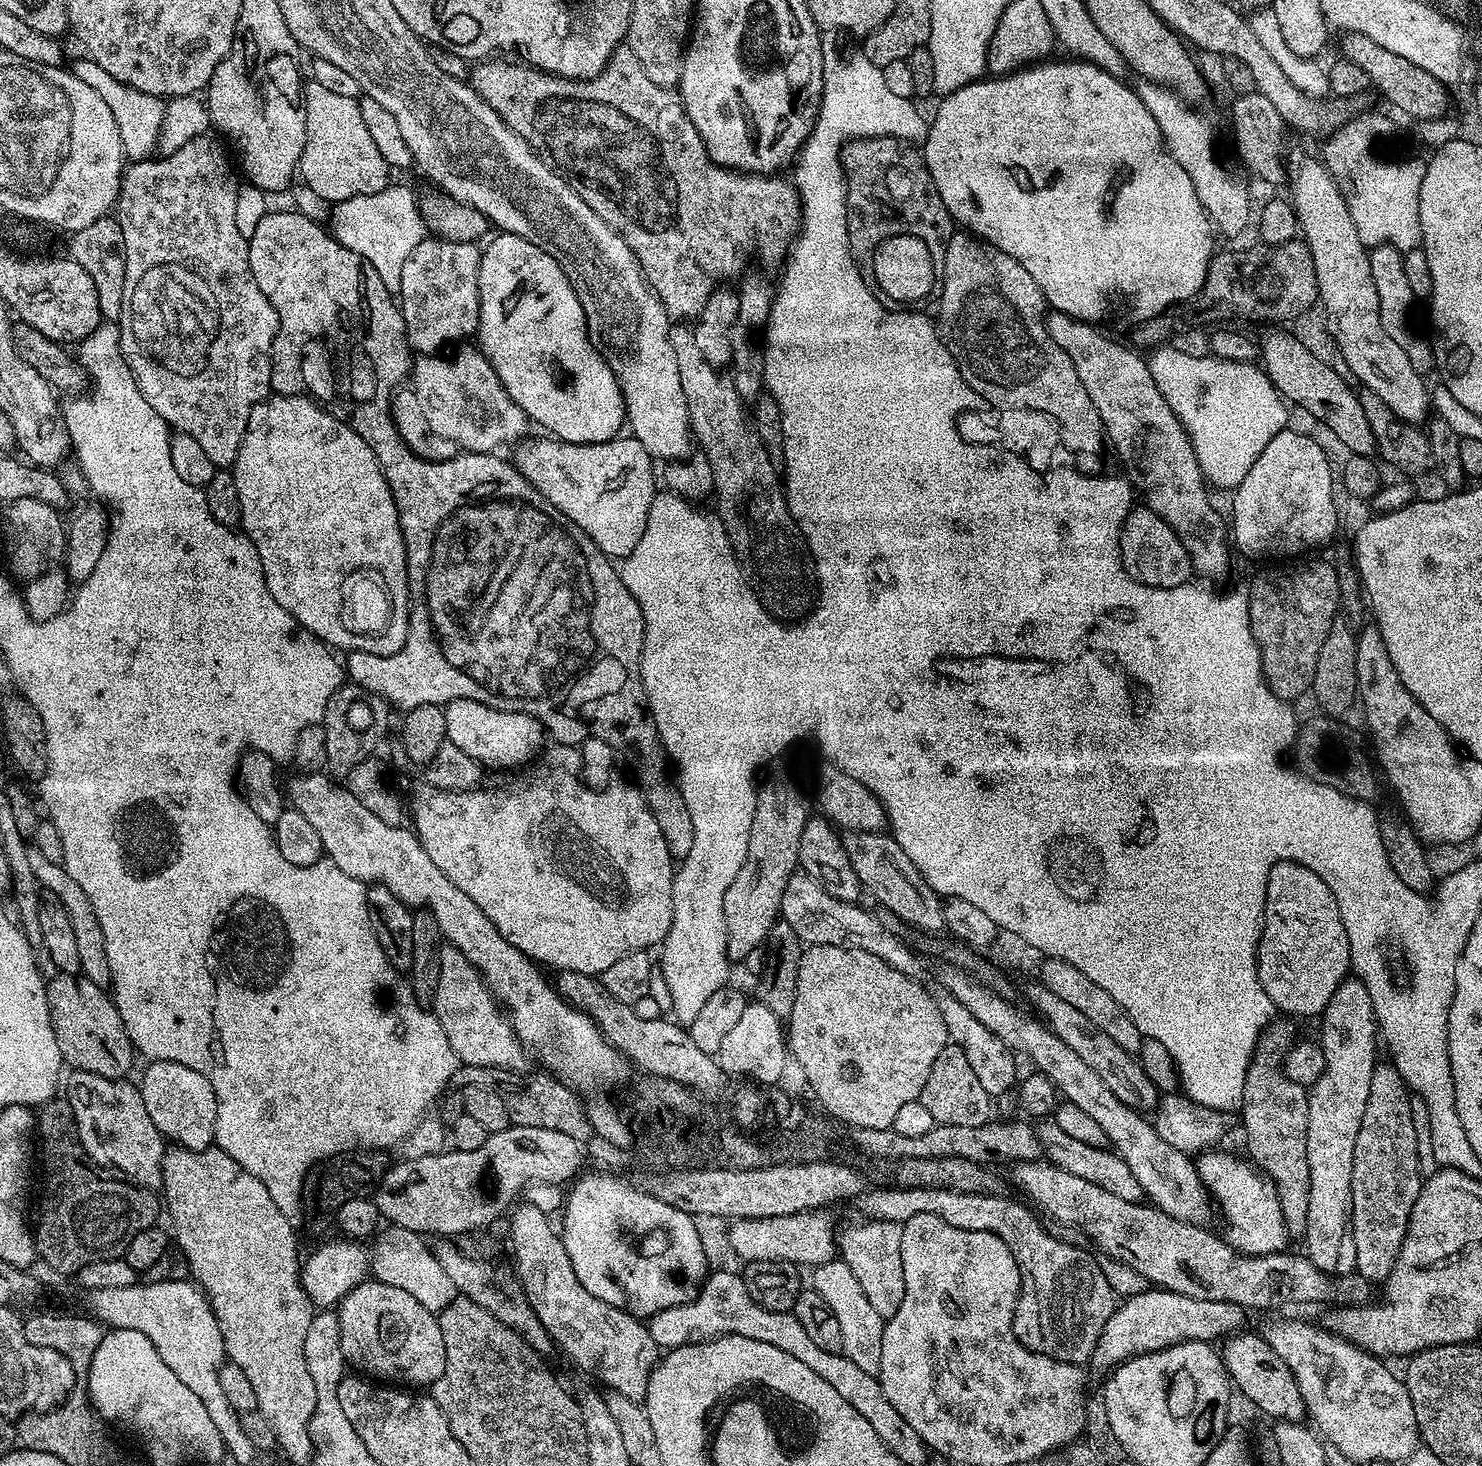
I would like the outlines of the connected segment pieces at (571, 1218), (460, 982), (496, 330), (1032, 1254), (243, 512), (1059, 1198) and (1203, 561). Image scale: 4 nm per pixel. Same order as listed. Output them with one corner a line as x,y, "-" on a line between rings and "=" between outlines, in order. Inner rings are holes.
608,1170
598,1171
577,1175
562,1200
562,1239
578,1282
582,1282
594,1298
602,1298
611,1308
637,1318
650,1318
662,1310
694,1300
710,1272
704,1240
696,1229
697,1221
687,1212
662,1202
655,1194
647,1196
631,1188
616,1177
619,1175
=
441,943
440,953
442,966
438,970
438,990
430,1008
436,1013
442,1030
446,1030
446,1042
450,1042
457,1061
470,1066
523,1069
526,1049
479,970
452,944
=
500,232
496,234
496,237
494,236
487,241
488,245
483,245
478,266
479,351
483,352
485,358
490,362
490,366
494,366
494,370
498,374
502,386
506,386
506,392
510,394
510,398
514,398
516,405
528,415
528,419
533,425
541,424
548,431
545,433
551,434
557,440
565,440
571,444
597,444
598,442
615,440
617,436
621,435
626,424
624,395
610,370
610,366
605,362
604,356
588,341
588,327
584,321
582,302
578,302
578,294
574,294
574,286
570,286
570,278
566,278
562,266
558,266
558,262
554,258
550,258
550,254
546,254
546,250
534,246
534,242
526,242
526,238
518,238
509,232
=
891,1186
892,1188
884,1188
884,1189
876,1189
874,1192
872,1190
865,1191
864,1195
859,1197
858,1204
860,1204
860,1208
865,1217
870,1220
885,1220
886,1222
894,1222
895,1224
905,1224
910,1218
914,1218
914,1214
934,1214
934,1218
942,1218
942,1222
947,1222
950,1226
958,1226
958,1230
978,1230
979,1232
992,1232
998,1238
1002,1238
1002,1242
1006,1242
1006,1246
1010,1246
1010,1254
1014,1254
1014,1262
1018,1262
1018,1270
1020,1271
1020,1297
1018,1298
1018,1302
1016,1303
1016,1309
1014,1310
1014,1322
1012,1325
1014,1326
1014,1334
1018,1338
1018,1342
1026,1348
1031,1348
1033,1352
1037,1352
1038,1354
1042,1354
1043,1356
1049,1356
1050,1358
1054,1358
1058,1362
1066,1362
1067,1364
1078,1364
1081,1366
1087,1365
1092,1358
1092,1351
1094,1350
1094,1346
1098,1342
1098,1338
1102,1334
1102,1330
1106,1326
1106,1322
1110,1318
1110,1314
1115,1310
1118,1306
1118,1297
1115,1292
1113,1292
1112,1287
1110,1286
1110,1282
1106,1282
1106,1274
1104,1273
1104,1269
1102,1267
1101,1261
1098,1259
1095,1260
1094,1257
1091,1256
1088,1252
1083,1252
1082,1249
1079,1248
1076,1244
1067,1244
1064,1240
1059,1240
1056,1236
1051,1236
1050,1233
1047,1232
1046,1229
1043,1228
1042,1225
1036,1221
1035,1216
1022,1204
1019,1204
1016,1200
1007,1200
1004,1196
988,1196
992,1194
987,1194
985,1191
983,1192
953,1192
950,1188
906,1188
903,1186
=
307,395
276,396
262,404
256,404
250,414
248,432
242,438
242,446
232,463
231,474
234,486
238,486
238,506
240,507
239,527
245,536
254,542
258,550
258,558
262,562
262,574
266,578
266,586
270,594
274,594
274,602
282,606
306,630
310,630
318,639
333,649
344,648
345,653
365,652
389,656
406,642
408,633
408,609
410,597
408,594
408,555
404,549
404,535
400,529
400,519
396,503
392,497
390,486
378,466
378,458
374,458
374,450
358,438
356,431
332,415
327,408
=
1044,1158
1013,1164
1010,1172
1013,1186
1025,1192
1050,1219
1085,1232
1105,1252
1103,1255
1107,1259
1117,1260
1138,1270
1149,1285
1178,1294
1190,1294
1190,1298
1240,1304
1246,1310
1284,1308
1287,1304
1324,1304
1320,1296
1324,1296
1324,1277
1327,1274
1311,1264
1307,1255
1288,1256
1287,1251
1282,1251
1266,1256
1248,1256
1230,1247
1227,1239
1220,1237
1219,1240
1214,1233
1207,1232
1207,1227
1174,1218
1148,1202
1126,1202
1126,1198
1117,1198
1115,1194
1110,1194
1110,1190
1102,1190
1102,1186
1094,1186
1094,1182
1086,1182
1086,1178
1078,1178
1056,1164
1049,1164
=
1055,310
1049,311
1046,316
1048,333
1066,354
1070,354
1070,362
1074,362
1074,370
1078,370
1078,378
1082,378
1082,386
1086,386
1086,394
1090,394
1090,402
1094,402
1094,410
1104,423
1104,435
1110,448
1116,451
1116,456
1120,459
1123,475
1128,477
1128,483
1138,493
1143,503
1186,546
1186,554
1190,554
1192,559
1192,571
1197,577
1209,576
1216,580
1219,576
1224,576
1228,572
1228,548
1230,552
1230,532
1226,527
1226,520
1219,516
1212,509
1212,498
1209,493
1200,490
1200,479
1203,478
1199,468
1198,458
1195,450
1188,438
1183,425
1172,413
1167,405
1166,398
1155,385
1151,371
1148,369
1148,361
1139,351
1133,350
1127,343
1119,344
1116,340
1111,340
1108,336
1100,333
1101,329
1095,324
1088,324
1084,320
1075,320
1073,316
1068,316
1064,312

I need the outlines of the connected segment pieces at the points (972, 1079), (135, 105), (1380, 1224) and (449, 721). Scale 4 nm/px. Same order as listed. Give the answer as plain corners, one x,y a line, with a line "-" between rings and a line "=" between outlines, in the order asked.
951,1042
942,1050
942,1054
938,1054
938,1058
934,1058
934,1066
930,1066
930,1078
926,1078
926,1086
922,1086
919,1099
922,1106
926,1106
930,1118
934,1118
937,1124
982,1126
993,1119
993,1097
986,1090
982,1090
962,1046
=
87,58
74,61
70,65
70,71
73,76
82,78
82,82
86,82
86,86
90,86
90,90
96,91
102,98
102,102
106,102
106,106
110,106
110,114
114,114
114,122
118,122
118,134
122,138
125,157
132,162
149,159
157,151
165,101
161,97
151,96
142,90
134,90
129,84
118,82
118,78
114,78
114,74
102,70
102,66
98,66
98,62
=
1377,1063
1370,1078
1370,1098
1366,1098
1366,1114
1362,1114
1362,1130
1354,1142
1354,1170
1352,1171
1352,1229
1356,1272
1371,1282
1383,1282
1392,1272
1394,1262
1406,1238
1408,1219
1420,1193
1422,1177
1419,1172
1418,1138
1415,1136
1411,1113
1413,1097
1410,1089
1391,1063
=
470,698
451,700
449,704
443,705
443,710
447,743
458,746
458,750
464,751
465,754
470,754
470,758
477,760
485,769
523,769
531,765
545,747
544,727
530,714
498,710
482,702
474,702

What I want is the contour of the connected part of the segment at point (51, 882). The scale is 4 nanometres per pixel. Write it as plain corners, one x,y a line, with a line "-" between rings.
32,846
28,849
31,869
34,870
34,877
40,883
41,889
48,892
55,903
60,904
70,914
70,926
74,926
74,938
78,945
78,955
81,958
82,966
80,971
86,979
94,982
99,988
107,989
112,983
110,974
110,962
106,958
106,946
102,938
102,926
98,926
98,914
94,914
94,906
90,906
90,898
74,878
64,868
63,864
50,862
44,857
42,850

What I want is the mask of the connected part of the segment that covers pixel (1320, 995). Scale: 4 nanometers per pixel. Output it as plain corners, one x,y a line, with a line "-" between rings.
1295,860
1278,862
1266,882
1264,929
1256,946
1256,965
1262,990
1289,1017
1319,1017
1334,990
1349,975
1350,942
1334,894
1314,870

